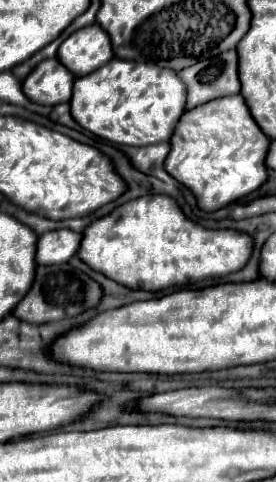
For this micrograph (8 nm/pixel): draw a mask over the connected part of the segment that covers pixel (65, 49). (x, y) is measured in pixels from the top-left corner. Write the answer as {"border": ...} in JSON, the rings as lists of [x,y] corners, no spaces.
{"border":[[[88,25],[74,31],[58,49],[58,59],[76,77],[84,77],[114,57],[110,37],[100,25]]]}

